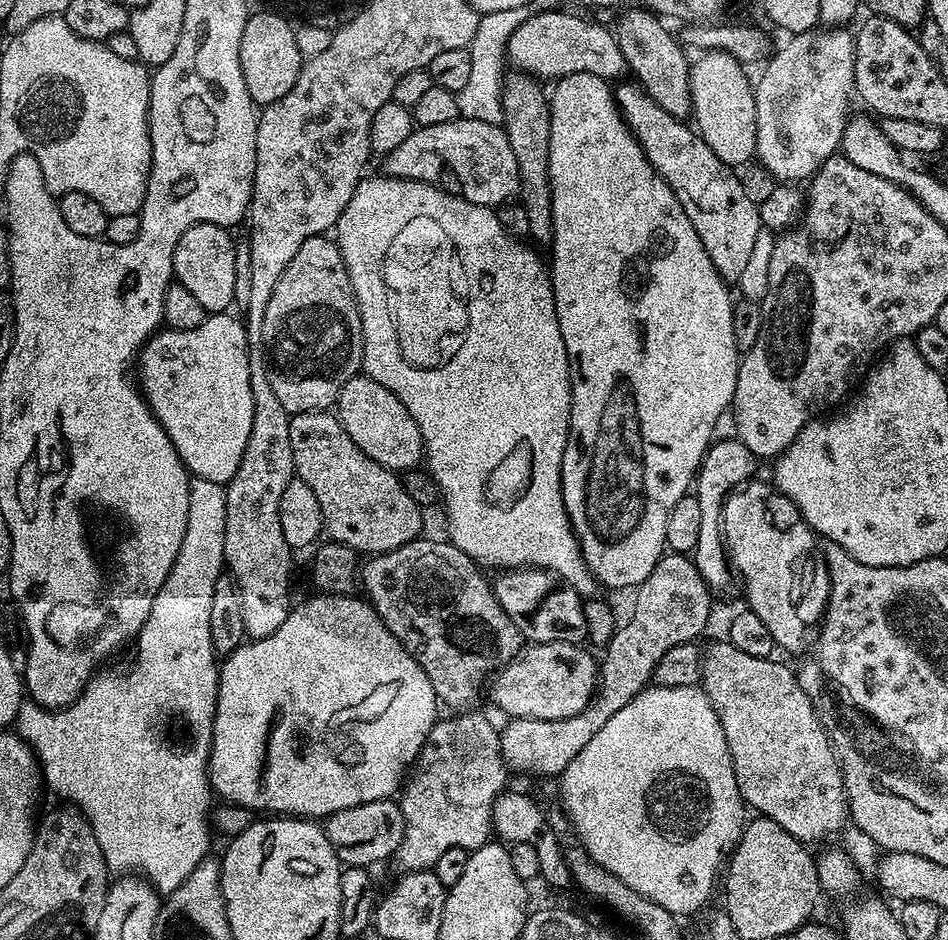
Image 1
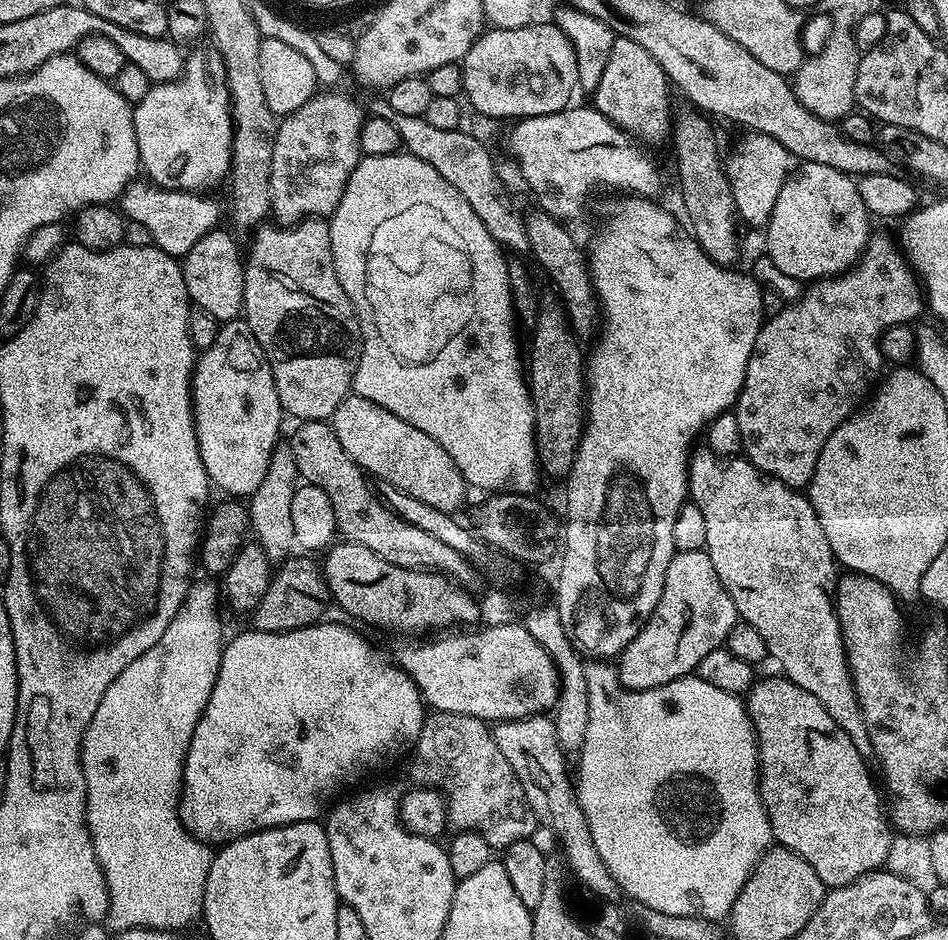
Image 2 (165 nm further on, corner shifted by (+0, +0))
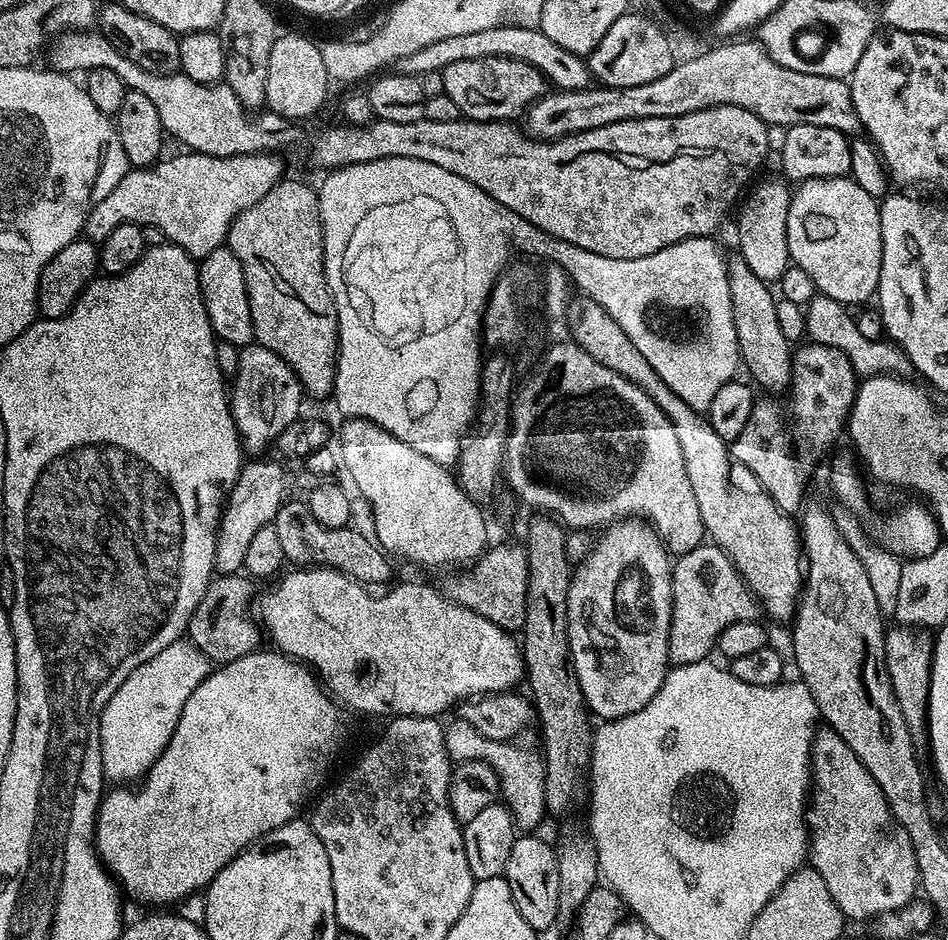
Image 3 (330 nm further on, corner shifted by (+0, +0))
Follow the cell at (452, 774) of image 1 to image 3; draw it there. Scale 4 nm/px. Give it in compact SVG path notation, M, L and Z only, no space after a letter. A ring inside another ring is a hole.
M453 718L444 724L444 737L448 755L453 761L480 760L495 770L500 779L499 791L502 793L503 803L511 810L517 829L536 830L548 812L543 755L537 749L535 752L532 748L523 748L520 742L486 738L486 734L474 730L470 722L459 718Z

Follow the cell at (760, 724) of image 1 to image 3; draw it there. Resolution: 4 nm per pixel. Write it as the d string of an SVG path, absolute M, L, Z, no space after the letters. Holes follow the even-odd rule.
M827 726L821 727L812 739L812 782L806 819L810 833L810 866L822 874L822 882L826 882L830 898L834 898L838 910L842 910L849 921L871 921L917 899L920 875L910 834L906 834L894 818L882 790L878 790L878 782L874 782L874 778L870 778L870 770L858 762L858 754L854 754L854 750L850 750L850 746L846 746L846 742Z

